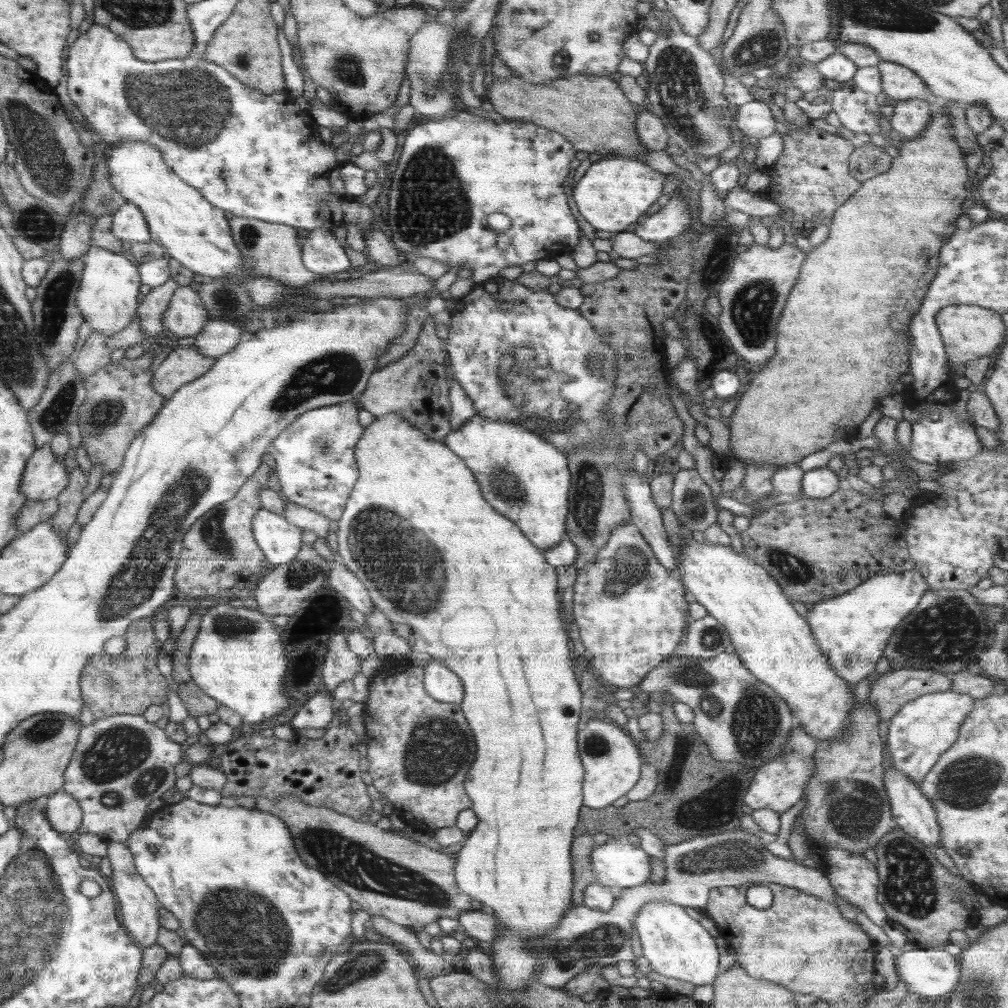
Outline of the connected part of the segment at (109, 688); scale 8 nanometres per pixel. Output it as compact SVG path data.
M156 619L135 621L128 627L126 649L118 656L91 656L92 664L84 669L84 702L96 719L115 714L142 715L152 705L168 704L168 683L160 672L160 653L164 644L156 640Z

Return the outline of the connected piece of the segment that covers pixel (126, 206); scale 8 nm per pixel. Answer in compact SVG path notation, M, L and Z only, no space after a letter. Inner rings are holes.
M125 202L113 215L111 231L123 242L148 242L149 226L142 211L131 202Z

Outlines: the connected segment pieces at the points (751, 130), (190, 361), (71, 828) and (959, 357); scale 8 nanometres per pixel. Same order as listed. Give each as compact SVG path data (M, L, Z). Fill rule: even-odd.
M758 100L738 107L736 124L744 136L758 139L766 138L777 130L772 110Z
M178 345L154 371L152 386L170 399L180 387L207 374L216 362L217 357L206 356L194 346Z
M63 790L48 796L44 810L51 827L56 832L74 832L80 830L83 820L83 809L75 797Z
M951 305L942 308L935 316L936 331L941 334L947 360L954 368L965 362L988 356L1003 342L1007 327L1002 314L976 305Z

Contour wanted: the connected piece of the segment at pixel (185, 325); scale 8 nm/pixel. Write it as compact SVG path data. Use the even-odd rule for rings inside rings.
M179 286L162 315L162 324L179 338L196 336L209 321L197 291L189 286Z

